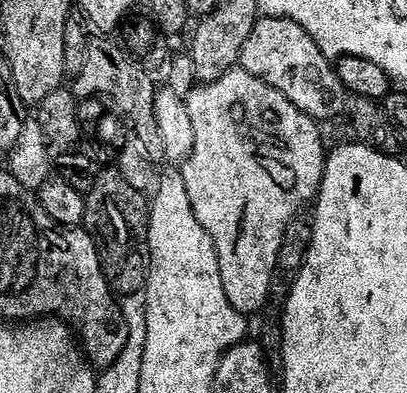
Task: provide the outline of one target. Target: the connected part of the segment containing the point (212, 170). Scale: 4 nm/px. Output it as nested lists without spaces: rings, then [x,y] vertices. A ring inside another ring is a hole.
[[[236,67],[223,76],[219,81],[203,83],[191,93],[191,97],[186,98],[189,119],[193,119],[193,135],[195,136],[195,150],[189,160],[182,166],[181,172],[185,179],[185,191],[189,191],[189,203],[193,203],[193,211],[205,227],[207,234],[215,240],[215,250],[219,256],[219,266],[221,267],[221,279],[225,283],[225,295],[229,303],[238,313],[252,315],[258,309],[263,309],[267,305],[267,300],[271,297],[271,280],[281,265],[281,258],[287,239],[287,230],[291,228],[293,222],[300,216],[303,208],[310,206],[319,196],[319,189],[323,186],[323,167],[325,164],[325,149],[323,153],[323,137],[319,134],[320,126],[316,120],[308,114],[303,113],[296,107],[281,91],[269,87],[259,77],[245,72],[242,67]]]

